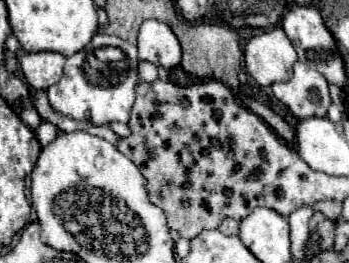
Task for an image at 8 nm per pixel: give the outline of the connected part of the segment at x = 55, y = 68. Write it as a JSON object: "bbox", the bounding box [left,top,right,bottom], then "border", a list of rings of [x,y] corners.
{"bbox":[19,52,67,90],"border":[[[25,52],[19,62],[27,84],[37,90],[47,90],[51,84],[59,82],[65,60],[67,58],[59,52]]]}

